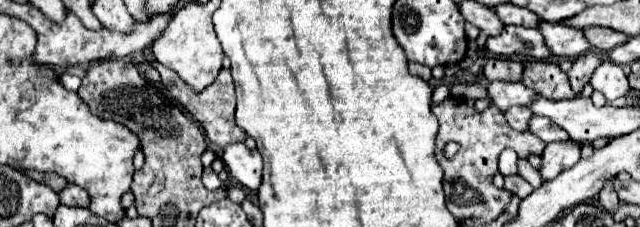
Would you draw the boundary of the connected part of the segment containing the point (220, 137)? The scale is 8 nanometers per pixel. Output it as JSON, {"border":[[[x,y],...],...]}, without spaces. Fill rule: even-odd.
{"border":[[[144,55],[146,63],[154,69],[158,69],[160,77],[162,77],[162,85],[164,89],[168,91],[168,95],[178,101],[188,113],[192,113],[192,117],[200,123],[200,127],[204,129],[208,141],[216,143],[216,145],[230,145],[230,143],[236,143],[236,141],[242,141],[244,139],[244,131],[234,123],[234,111],[236,111],[236,93],[234,93],[234,83],[232,83],[232,75],[230,75],[230,69],[222,69],[218,79],[206,87],[204,91],[196,93],[194,89],[190,89],[190,85],[186,85],[174,71],[170,71],[168,67],[164,67],[162,63],[158,63],[152,55]]]}

